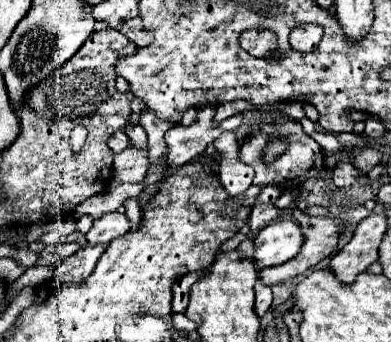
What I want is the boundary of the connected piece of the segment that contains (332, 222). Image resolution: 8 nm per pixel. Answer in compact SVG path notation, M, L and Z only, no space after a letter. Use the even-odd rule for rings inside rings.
M299 211L295 213L295 217L297 217L297 221L303 229L305 243L303 243L299 255L295 255L287 263L261 269L259 277L265 285L285 283L291 277L301 275L303 271L315 267L321 259L333 255L333 251L339 247L341 231L345 227L339 219L333 219L333 217L307 217Z

